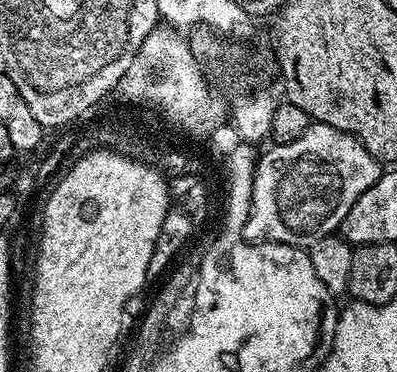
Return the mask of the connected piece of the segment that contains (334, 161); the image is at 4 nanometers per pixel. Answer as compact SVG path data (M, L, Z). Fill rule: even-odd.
M312 121L307 127L307 131L297 140L292 142L281 142L272 145L272 150L267 150L258 155L255 164L255 179L253 180L253 196L251 197L251 207L249 208L249 216L243 225L242 235L248 242L276 242L277 244L289 244L290 246L301 246L310 248L317 240L334 235L340 229L345 220L345 216L349 212L349 208L353 208L355 201L361 196L361 192L365 192L376 180L379 179L381 173L381 164L370 154L365 147L355 139L352 134L341 132L337 128L333 128L324 122Z

